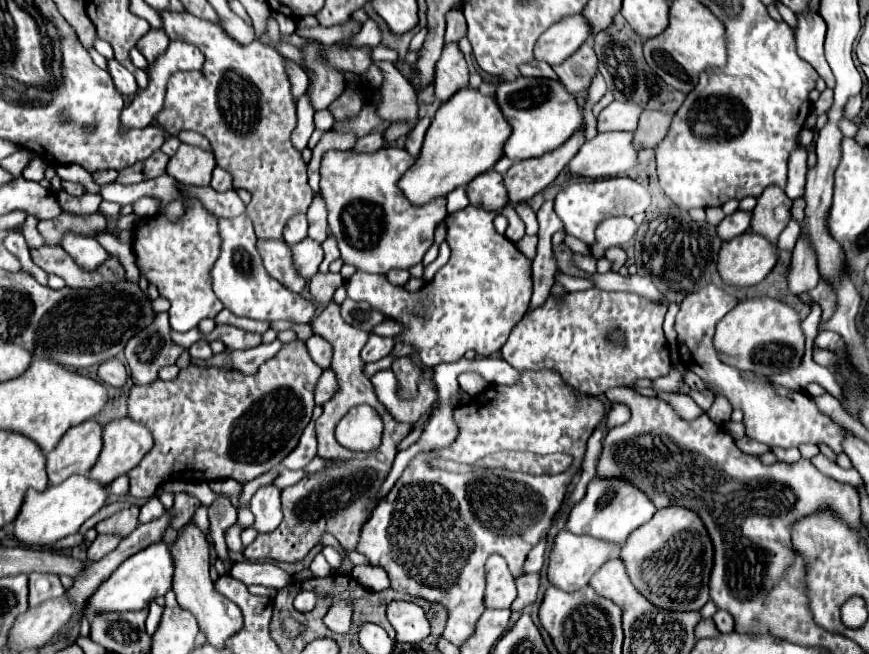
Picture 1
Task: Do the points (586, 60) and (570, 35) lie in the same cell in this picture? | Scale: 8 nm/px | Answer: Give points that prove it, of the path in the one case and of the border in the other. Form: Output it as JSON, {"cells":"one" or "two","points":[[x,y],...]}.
{"cells":"two","points":[[553,68],[556,65],[561,65],[565,60],[568,60],[585,42],[590,41]]}

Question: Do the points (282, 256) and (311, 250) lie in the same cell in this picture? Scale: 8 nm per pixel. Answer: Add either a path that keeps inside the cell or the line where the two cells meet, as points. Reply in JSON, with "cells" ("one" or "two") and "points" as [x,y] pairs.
{"cells":"two","points":[[291,246],[295,266],[297,267],[297,270],[300,272],[300,275],[302,275],[302,277],[305,280],[307,280]]}

